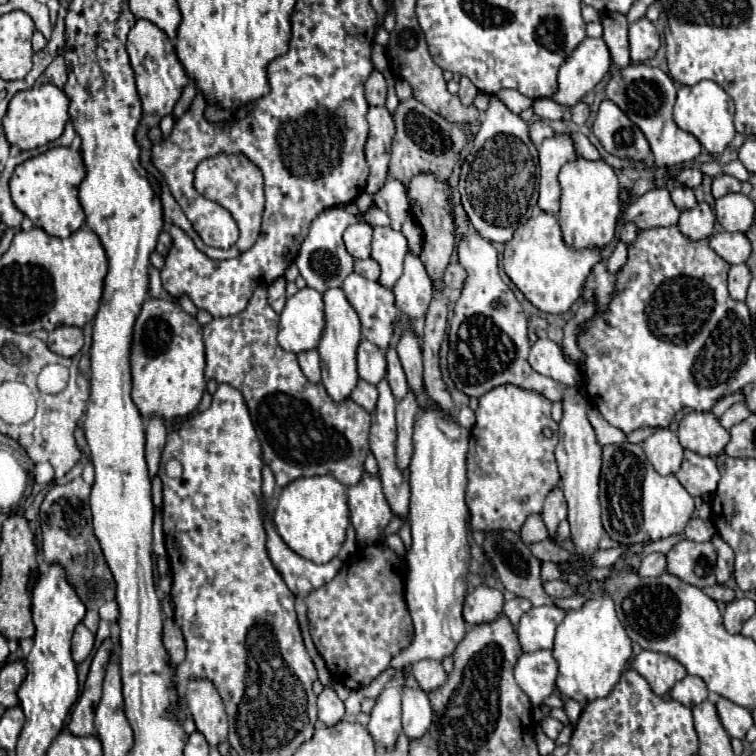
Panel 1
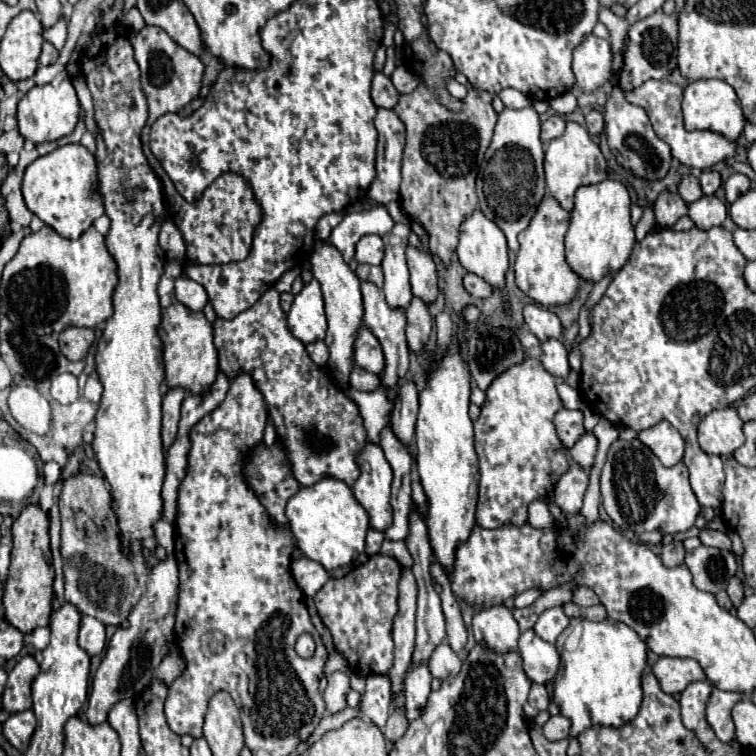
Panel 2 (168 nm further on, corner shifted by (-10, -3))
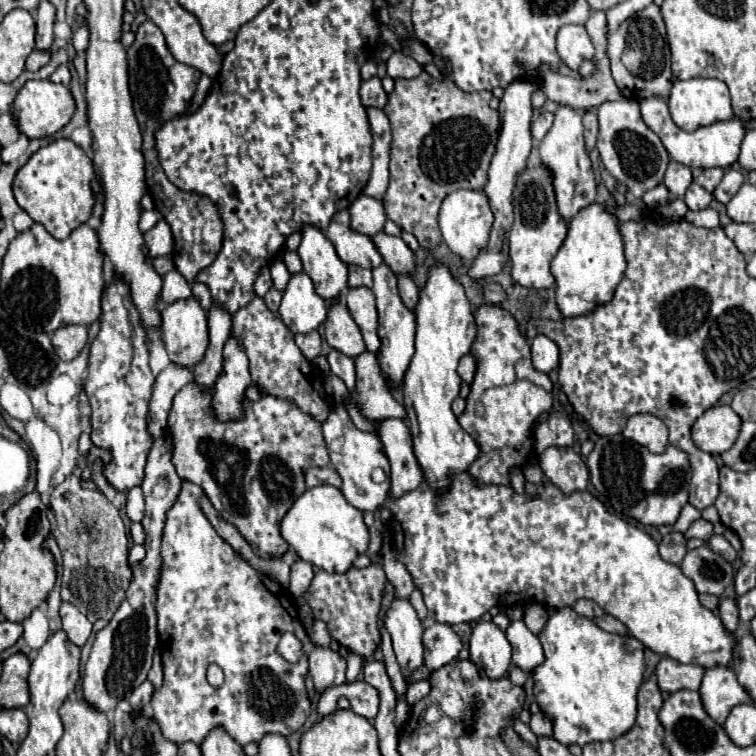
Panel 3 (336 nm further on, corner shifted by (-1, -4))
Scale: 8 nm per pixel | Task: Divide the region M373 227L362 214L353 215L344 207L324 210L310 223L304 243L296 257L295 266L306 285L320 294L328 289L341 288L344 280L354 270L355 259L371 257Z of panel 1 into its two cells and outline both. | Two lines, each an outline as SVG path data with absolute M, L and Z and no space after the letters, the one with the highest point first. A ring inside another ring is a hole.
M333 207L324 210L310 223L308 234L295 261L299 276L304 278L307 286L322 295L328 289L342 287L344 280L354 270L355 263L355 258L348 256L343 234L348 226L362 219L362 214L353 215L353 213L346 212L344 207Z
M367 219L351 224L343 234L343 242L348 256L355 259L371 257L373 227Z

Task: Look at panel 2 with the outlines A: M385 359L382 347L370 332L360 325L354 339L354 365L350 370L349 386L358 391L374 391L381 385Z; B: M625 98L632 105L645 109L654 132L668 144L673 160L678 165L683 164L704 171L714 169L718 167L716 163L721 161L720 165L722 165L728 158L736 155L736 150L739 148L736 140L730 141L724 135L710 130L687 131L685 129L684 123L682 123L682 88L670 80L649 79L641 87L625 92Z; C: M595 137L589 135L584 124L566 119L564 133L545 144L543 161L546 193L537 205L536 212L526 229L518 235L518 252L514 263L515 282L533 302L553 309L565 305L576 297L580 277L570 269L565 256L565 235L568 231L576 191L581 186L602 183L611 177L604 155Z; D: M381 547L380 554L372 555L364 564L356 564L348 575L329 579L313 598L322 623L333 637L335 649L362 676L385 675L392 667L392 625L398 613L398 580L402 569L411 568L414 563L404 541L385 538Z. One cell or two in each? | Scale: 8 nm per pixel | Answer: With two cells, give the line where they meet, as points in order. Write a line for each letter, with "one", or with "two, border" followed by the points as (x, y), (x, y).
A: two, border (354, 364), (362, 366), (380, 376)
B: one
C: two, border (547, 191), (565, 210), (570, 212)
D: two, border (380, 554), (392, 556), (403, 567)

